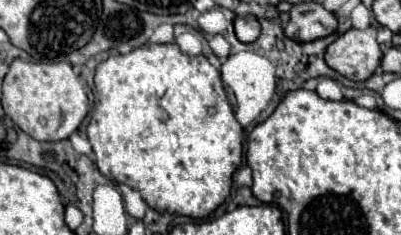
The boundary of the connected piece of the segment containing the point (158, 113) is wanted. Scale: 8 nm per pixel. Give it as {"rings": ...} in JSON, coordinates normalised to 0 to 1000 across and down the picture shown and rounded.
{"rings":[[[317,162],[307,179],[312,179],[312,230],[277,234],[267,260],[252,260],[242,277],[242,302],[237,302],[229,379],[237,447],[224,477],[224,519],[217,532],[217,583],[227,600],[232,651],[242,668],[237,694],[242,694],[247,728],[262,753],[282,762],[287,779],[312,779],[327,804],[342,804],[377,889],[411,889],[421,906],[466,915],[466,923],[486,923],[486,932],[521,923],[571,838],[571,821],[576,821],[576,753],[581,753],[581,728],[601,702],[601,660],[606,660],[606,540],[586,506],[581,464],[576,464],[576,447],[566,430],[556,345],[546,336],[546,294],[536,294],[516,260],[516,243],[506,243],[506,234],[501,243],[471,243],[471,234],[451,226],[436,183],[362,183],[362,191],[347,191],[347,200],[332,209],[337,191],[322,191]]]}

